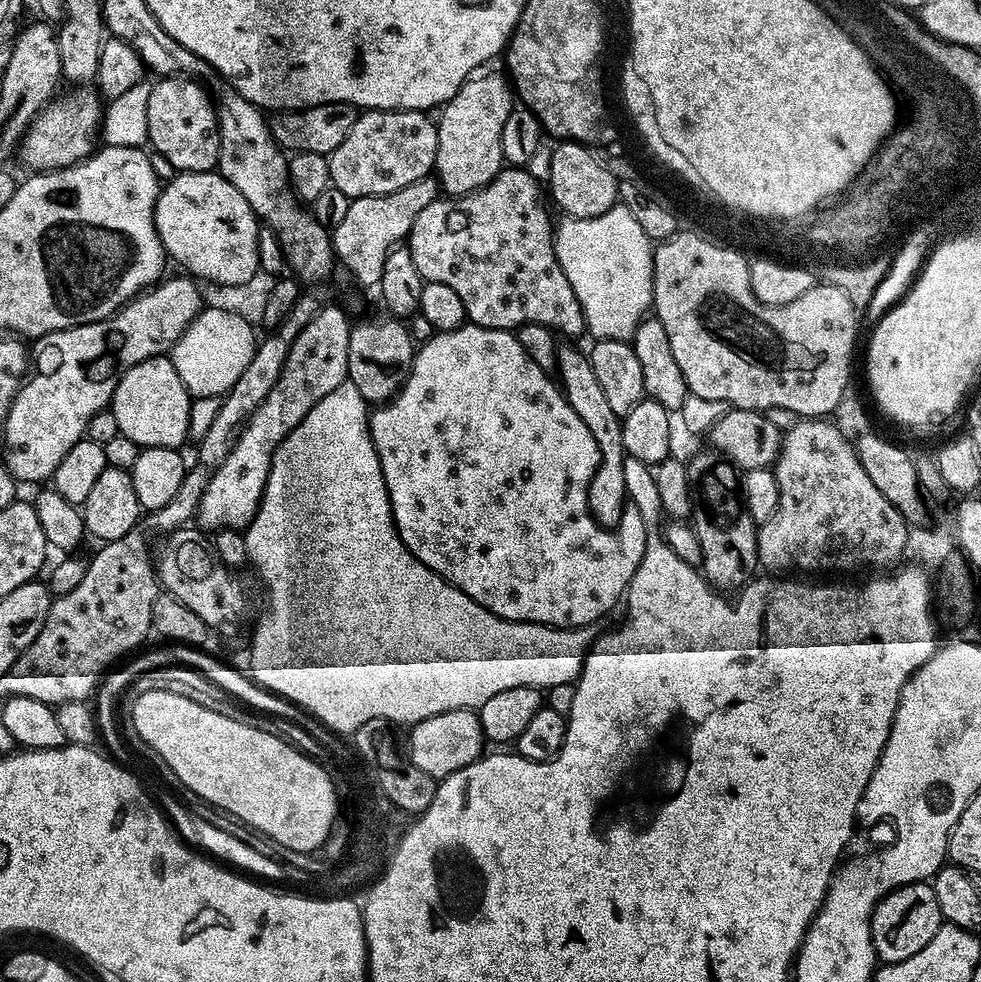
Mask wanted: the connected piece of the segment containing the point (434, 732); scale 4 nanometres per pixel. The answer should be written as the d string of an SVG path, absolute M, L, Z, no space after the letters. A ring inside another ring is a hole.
M471 708L446 710L446 714L434 714L430 718L419 720L417 724L411 725L409 732L412 733L408 736L407 759L411 760L414 766L418 766L418 770L422 770L437 782L470 766L486 752L480 717Z

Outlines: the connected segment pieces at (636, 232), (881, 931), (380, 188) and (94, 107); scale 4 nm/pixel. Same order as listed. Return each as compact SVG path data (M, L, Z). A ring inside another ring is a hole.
M621 202L606 210L606 214L598 214L594 218L564 218L561 221L554 228L556 257L566 278L570 278L570 286L574 286L574 294L582 306L587 335L592 335L596 340L631 341L637 326L652 308L654 241L646 236L641 224Z
M931 883L901 884L893 888L886 897L887 902L877 904L872 911L872 945L877 957L884 964L902 962L906 958L914 958L934 934L938 934L942 917L938 898L934 898L934 890ZM904 904L912 904L907 908Z
M364 110L342 146L328 156L331 187L349 198L385 196L424 180L436 167L436 124L420 110Z
M85 89L74 90L76 92L68 95L66 98L58 101L56 104L47 105L32 121L18 149L18 156L21 156L23 162L32 167L33 171L52 171L55 168L65 168L71 164L80 163L90 156L95 149L94 134L97 135L102 124L104 108L101 97L95 92L84 92Z

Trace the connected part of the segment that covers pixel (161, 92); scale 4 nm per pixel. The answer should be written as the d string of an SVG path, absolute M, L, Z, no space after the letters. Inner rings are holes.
M160 78L151 85L150 100L146 106L147 121L149 123L149 145L156 147L155 155L165 160L170 167L181 172L210 172L217 167L220 158L220 135L216 133L216 106L208 100L180 100L176 93L177 81L172 78Z

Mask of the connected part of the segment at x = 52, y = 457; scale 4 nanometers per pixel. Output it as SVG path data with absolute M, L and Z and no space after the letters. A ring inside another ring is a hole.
M187 275L170 276L141 292L135 300L123 304L115 314L105 320L48 332L35 341L34 372L36 368L37 376L29 375L21 383L15 398L12 399L6 422L2 426L4 432L2 462L18 482L24 483L25 480L28 484L39 485L51 478L58 470L58 462L66 458L70 446L85 439L90 418L94 418L94 414L105 411L111 405L120 375L138 362L148 360L152 356L165 355L176 345L176 340L188 329L193 318L205 307L206 301L200 297L200 288L196 285L199 283L195 279Z

